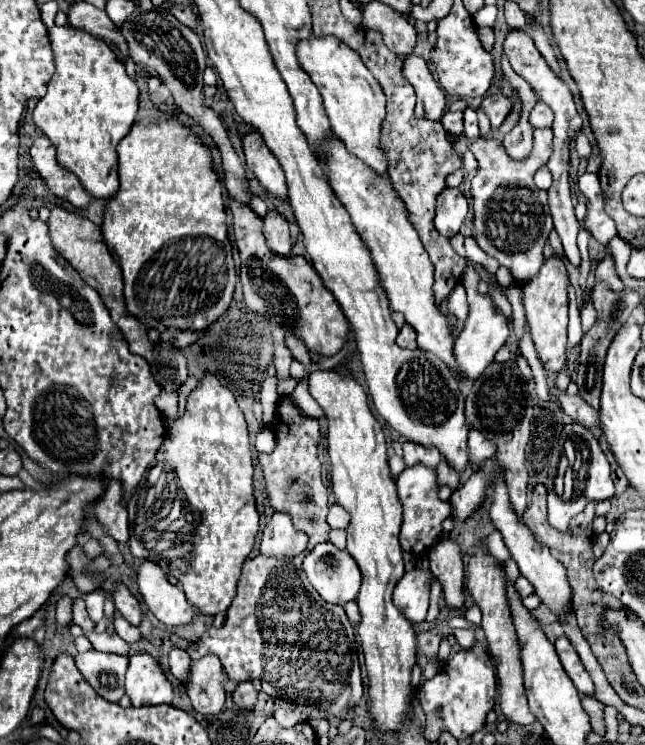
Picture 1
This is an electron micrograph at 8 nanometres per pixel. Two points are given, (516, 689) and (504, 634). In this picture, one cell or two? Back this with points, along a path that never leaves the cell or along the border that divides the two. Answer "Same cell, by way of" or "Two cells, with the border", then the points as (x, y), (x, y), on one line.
Same cell, by way of (510, 662)

